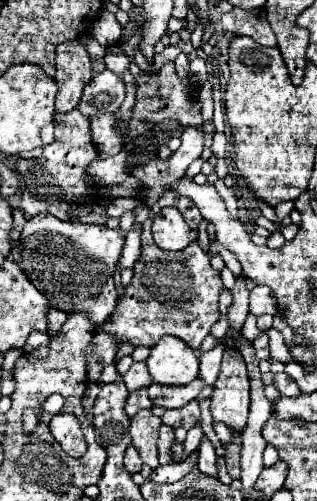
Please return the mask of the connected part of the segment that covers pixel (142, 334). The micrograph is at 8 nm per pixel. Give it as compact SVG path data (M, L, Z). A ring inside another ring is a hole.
M172 190L164 192L160 202L156 202L156 206L150 208L150 216L142 224L142 254L138 260L140 283L132 281L125 287L123 294L125 298L119 299L117 309L110 316L110 320L104 326L98 326L92 338L94 348L88 360L88 378L94 384L102 384L100 374L108 364L112 364L122 342L130 342L132 346L152 348L162 336L172 334L178 336L182 342L186 342L190 348L200 348L202 340L210 334L212 324L220 318L218 296L224 290L224 284L220 280L220 272L210 266L210 254L198 242L192 242L190 248L184 248L182 252L164 252L152 240L150 226L154 220L154 212L169 206L180 208L191 229L198 229L203 219L196 204L190 198L178 196ZM171 303L174 303L174 316L172 316Z

